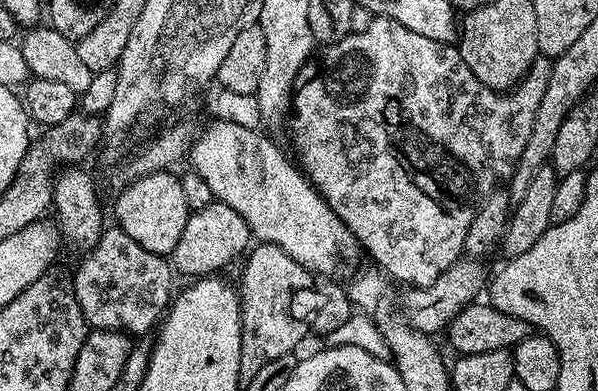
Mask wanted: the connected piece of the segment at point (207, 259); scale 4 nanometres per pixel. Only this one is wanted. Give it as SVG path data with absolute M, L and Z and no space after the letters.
M215 201L204 209L190 212L184 231L180 233L180 241L176 241L168 262L177 274L179 271L182 275L190 275L189 277L210 277L221 272L218 270L238 254L241 256L251 243L252 236L244 217L240 217L236 209Z

